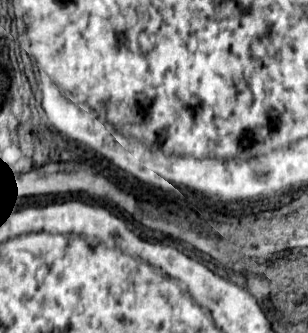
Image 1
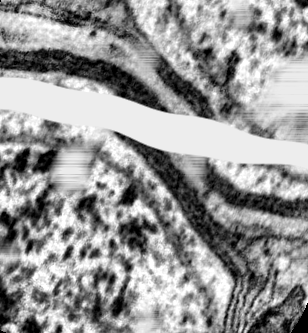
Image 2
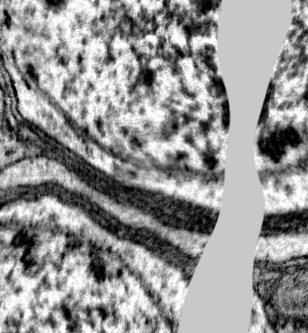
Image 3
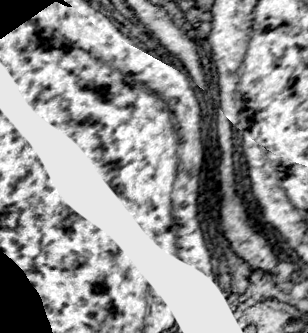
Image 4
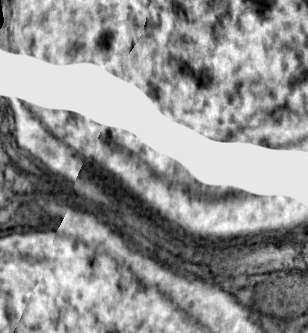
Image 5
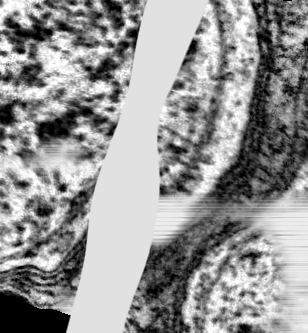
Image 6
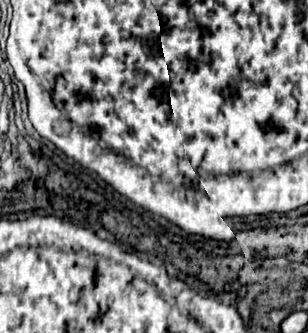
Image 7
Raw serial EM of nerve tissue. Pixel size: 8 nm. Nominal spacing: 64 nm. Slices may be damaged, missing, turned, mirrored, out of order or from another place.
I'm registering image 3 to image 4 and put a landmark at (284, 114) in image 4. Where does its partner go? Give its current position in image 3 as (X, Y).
(86, 301)

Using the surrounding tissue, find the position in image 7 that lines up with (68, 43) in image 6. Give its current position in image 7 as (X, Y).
(246, 55)

